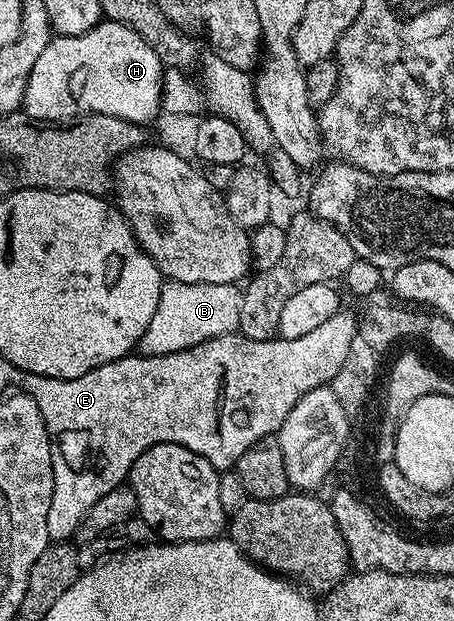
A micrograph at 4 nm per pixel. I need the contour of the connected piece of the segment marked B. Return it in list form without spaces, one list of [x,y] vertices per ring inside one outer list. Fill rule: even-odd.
[[[176,280],[164,283],[161,298],[157,298],[157,311],[145,334],[141,334],[138,351],[144,356],[173,354],[209,338],[232,335],[239,326],[242,297],[239,284],[182,284]]]

